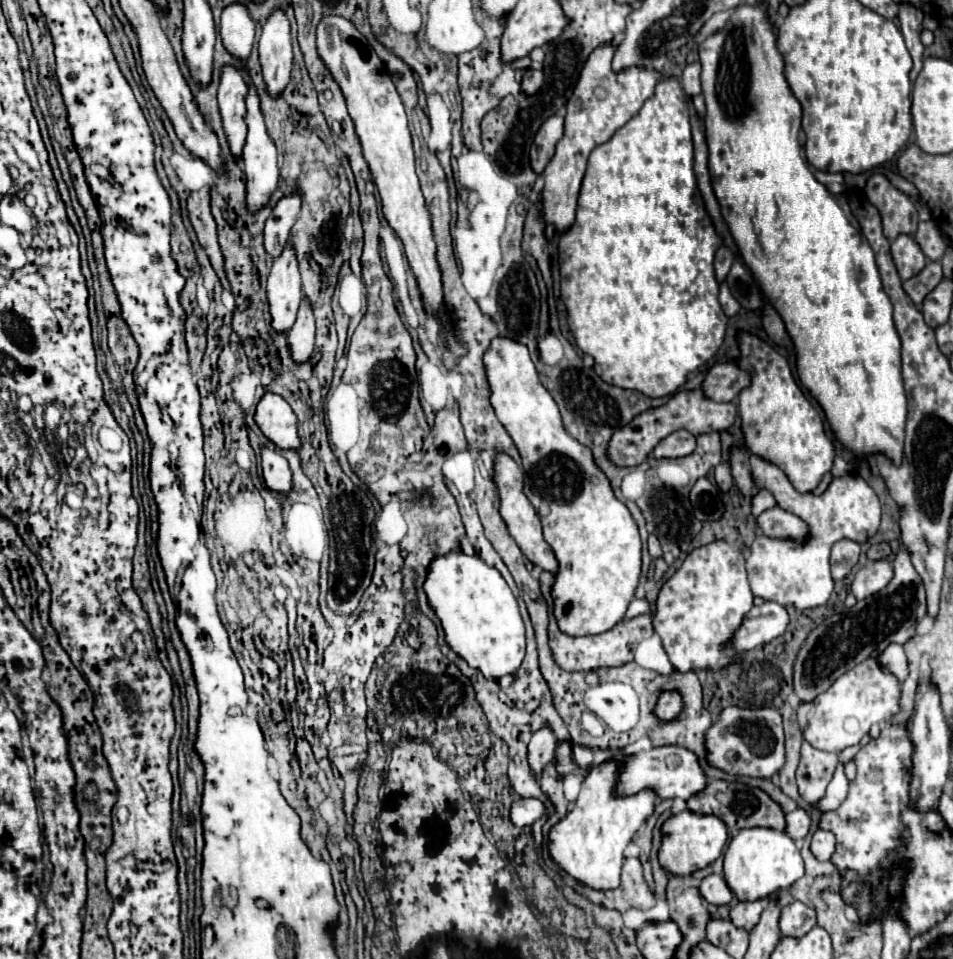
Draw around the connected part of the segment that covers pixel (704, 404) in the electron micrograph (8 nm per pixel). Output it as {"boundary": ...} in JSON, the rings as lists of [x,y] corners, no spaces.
{"boundary":[[[682,389],[682,391],[674,393],[670,397],[670,401],[664,403],[662,407],[652,407],[652,409],[636,415],[628,425],[616,429],[614,435],[610,437],[606,455],[614,467],[636,467],[636,465],[644,463],[648,459],[648,455],[652,453],[652,449],[658,445],[658,441],[662,441],[672,431],[686,429],[692,435],[724,431],[734,423],[734,417],[736,417],[734,403],[714,403],[714,401],[708,401],[700,389],[694,389],[694,391]]]}

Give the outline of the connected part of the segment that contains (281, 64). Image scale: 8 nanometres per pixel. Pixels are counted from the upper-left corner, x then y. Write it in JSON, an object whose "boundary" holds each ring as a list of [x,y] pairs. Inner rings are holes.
{"boundary":[[[280,9],[274,11],[268,17],[266,25],[262,27],[258,51],[266,93],[270,97],[280,97],[290,81],[290,69],[292,69],[290,23]]]}

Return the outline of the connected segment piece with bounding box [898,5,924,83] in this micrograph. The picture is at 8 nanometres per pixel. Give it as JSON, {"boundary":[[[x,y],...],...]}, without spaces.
{"boundary":[[[900,5],[900,31],[904,35],[906,47],[910,51],[910,57],[914,61],[912,71],[910,71],[910,81],[914,83],[920,69],[922,69],[922,61],[924,61],[924,45],[920,43],[920,31],[922,31],[922,13],[920,9],[916,9],[914,5]]]}

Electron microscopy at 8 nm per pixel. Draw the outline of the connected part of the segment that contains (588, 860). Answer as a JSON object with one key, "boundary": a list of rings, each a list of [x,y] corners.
{"boundary":[[[614,761],[594,767],[582,783],[574,809],[560,819],[548,835],[548,851],[556,865],[582,885],[596,891],[608,891],[620,885],[620,869],[624,863],[622,853],[638,827],[652,815],[656,803],[656,795],[652,791],[640,791],[630,797],[614,797],[616,773],[618,765]]]}

